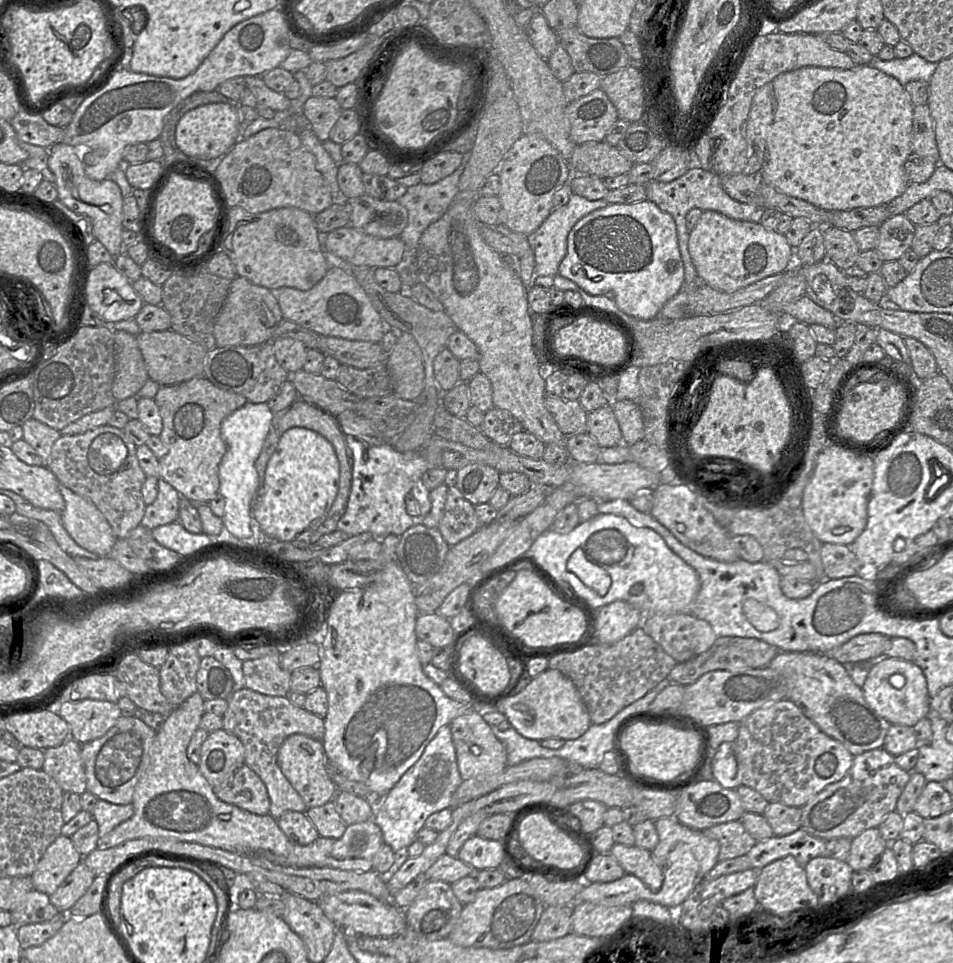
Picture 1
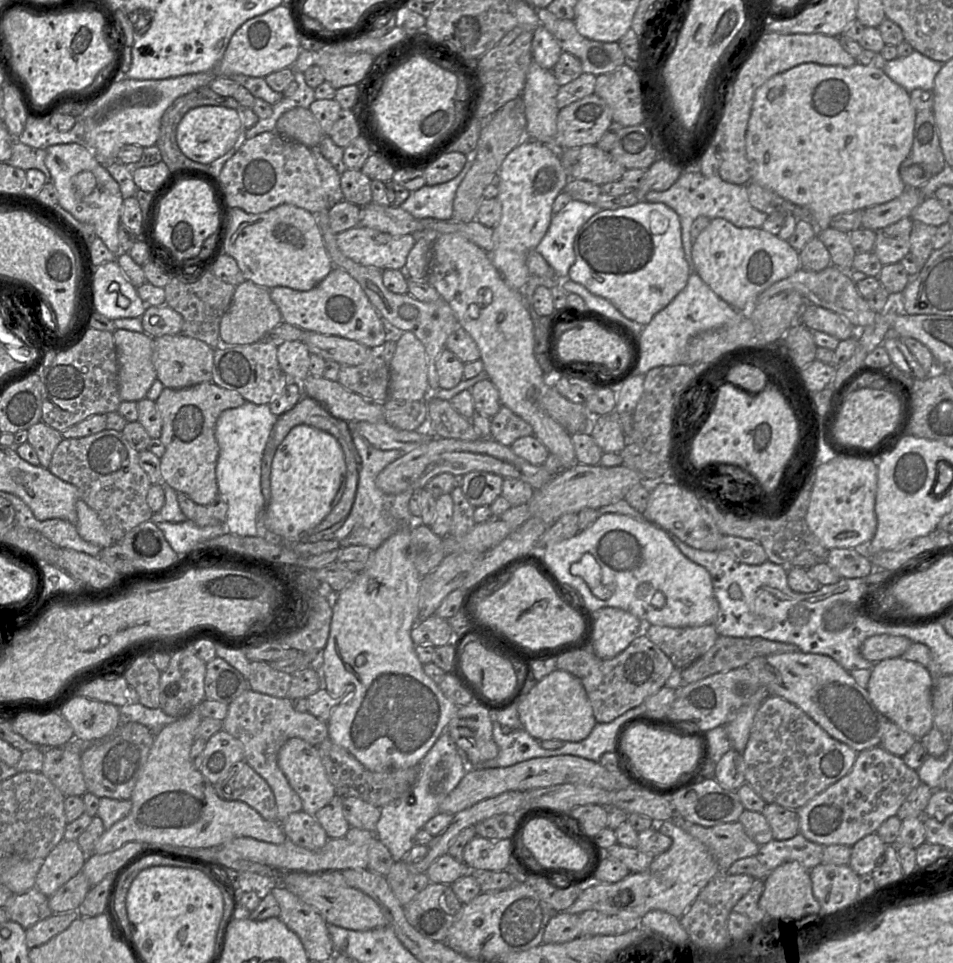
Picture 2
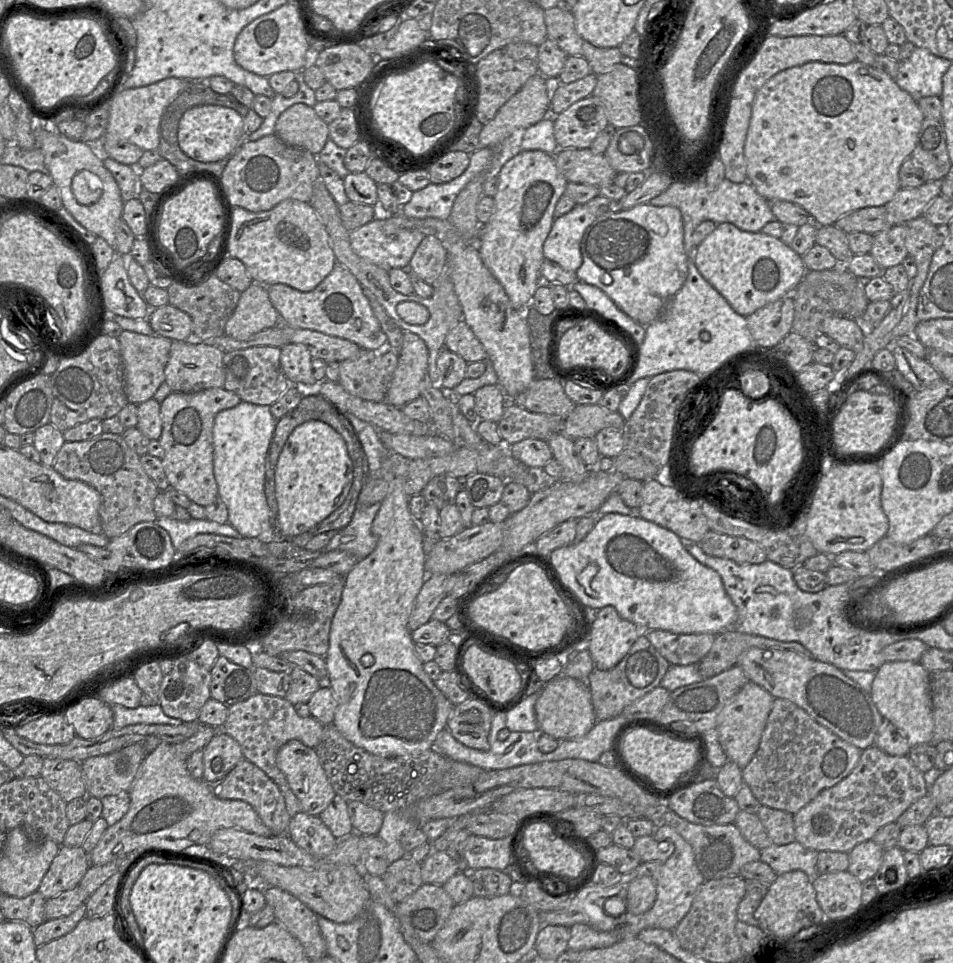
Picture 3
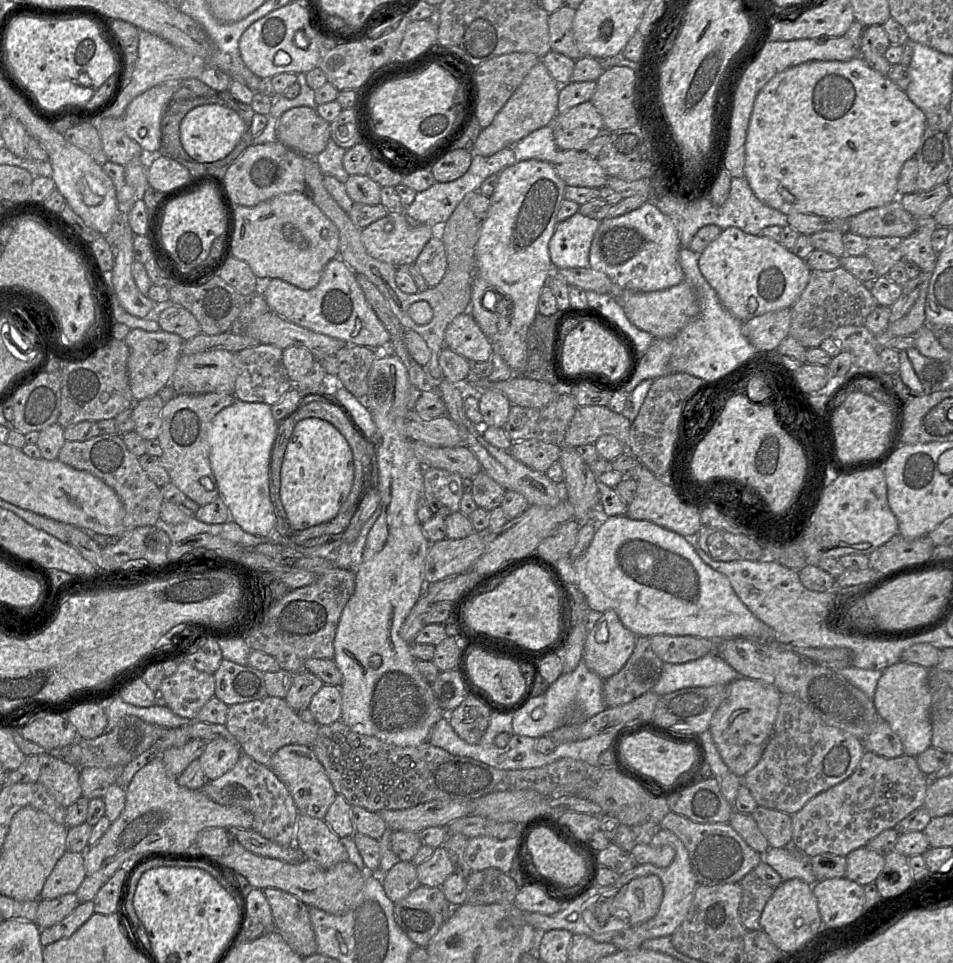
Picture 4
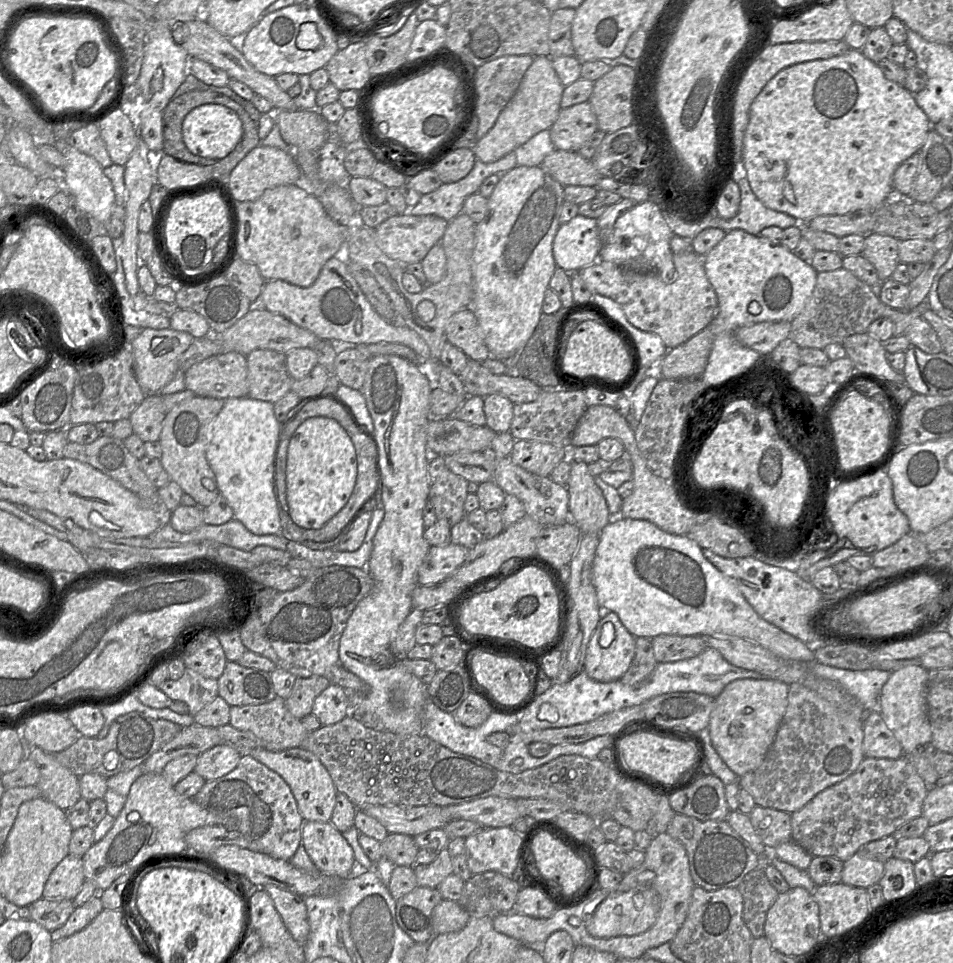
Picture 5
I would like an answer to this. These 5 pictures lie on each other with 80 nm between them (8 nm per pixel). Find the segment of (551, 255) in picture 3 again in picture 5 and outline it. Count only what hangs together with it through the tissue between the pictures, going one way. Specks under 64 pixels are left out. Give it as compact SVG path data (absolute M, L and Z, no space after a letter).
M579 214L560 224L552 244L556 267L567 273L577 273L596 262L600 249L597 220Z

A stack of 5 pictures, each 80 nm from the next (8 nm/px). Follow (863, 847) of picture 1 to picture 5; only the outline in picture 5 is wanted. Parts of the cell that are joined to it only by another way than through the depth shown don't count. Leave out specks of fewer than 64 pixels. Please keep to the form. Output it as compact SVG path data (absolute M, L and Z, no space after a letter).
M855 853L844 861L841 882L866 889L877 884L883 877L883 874L883 862Z

